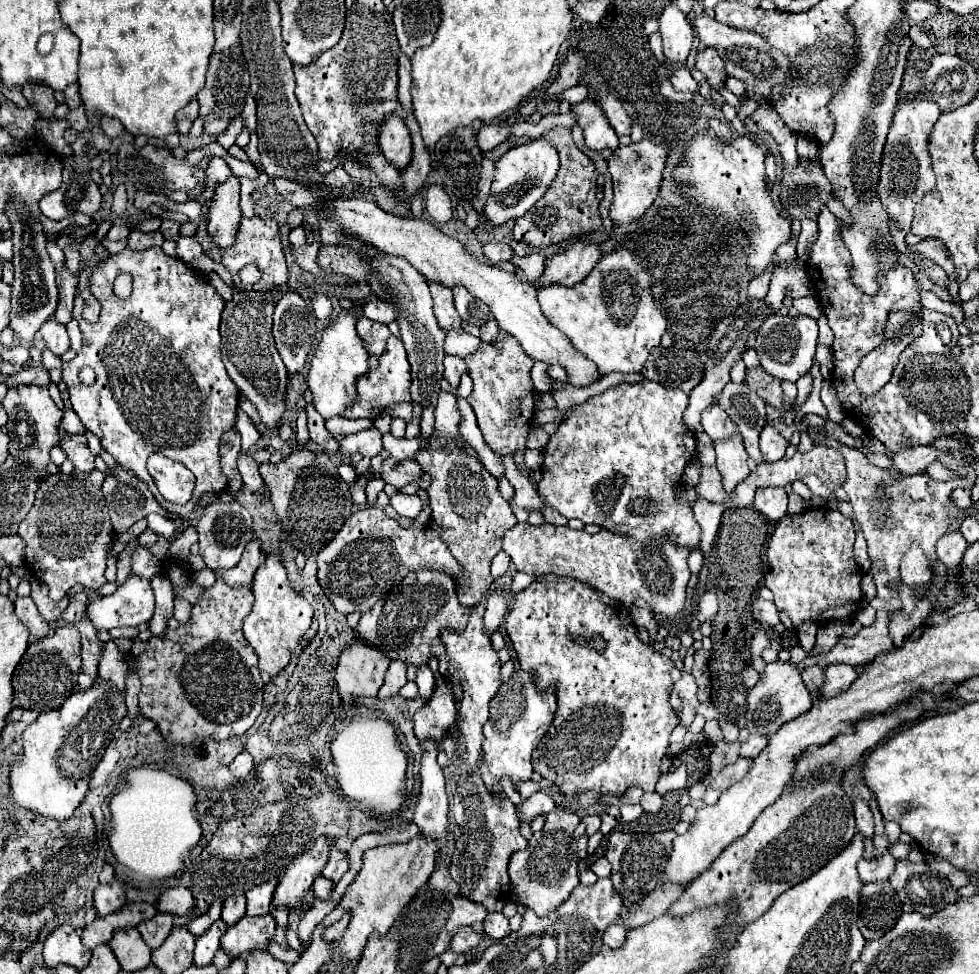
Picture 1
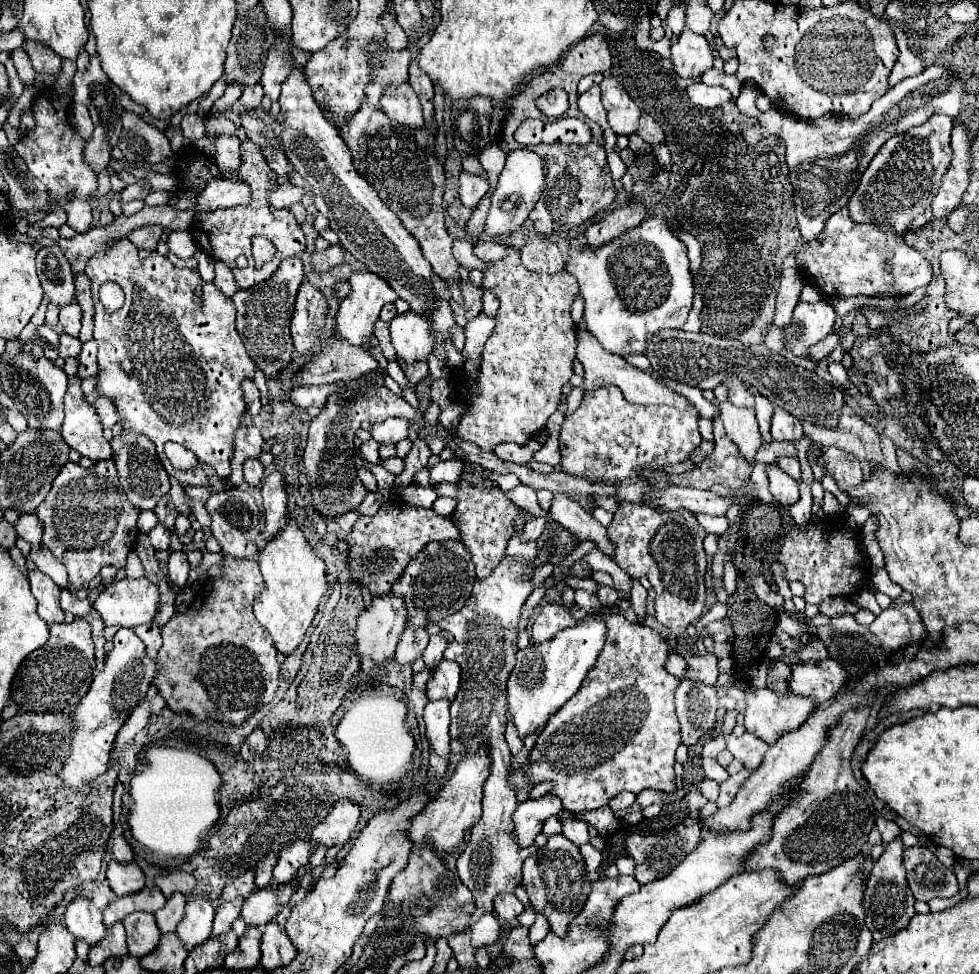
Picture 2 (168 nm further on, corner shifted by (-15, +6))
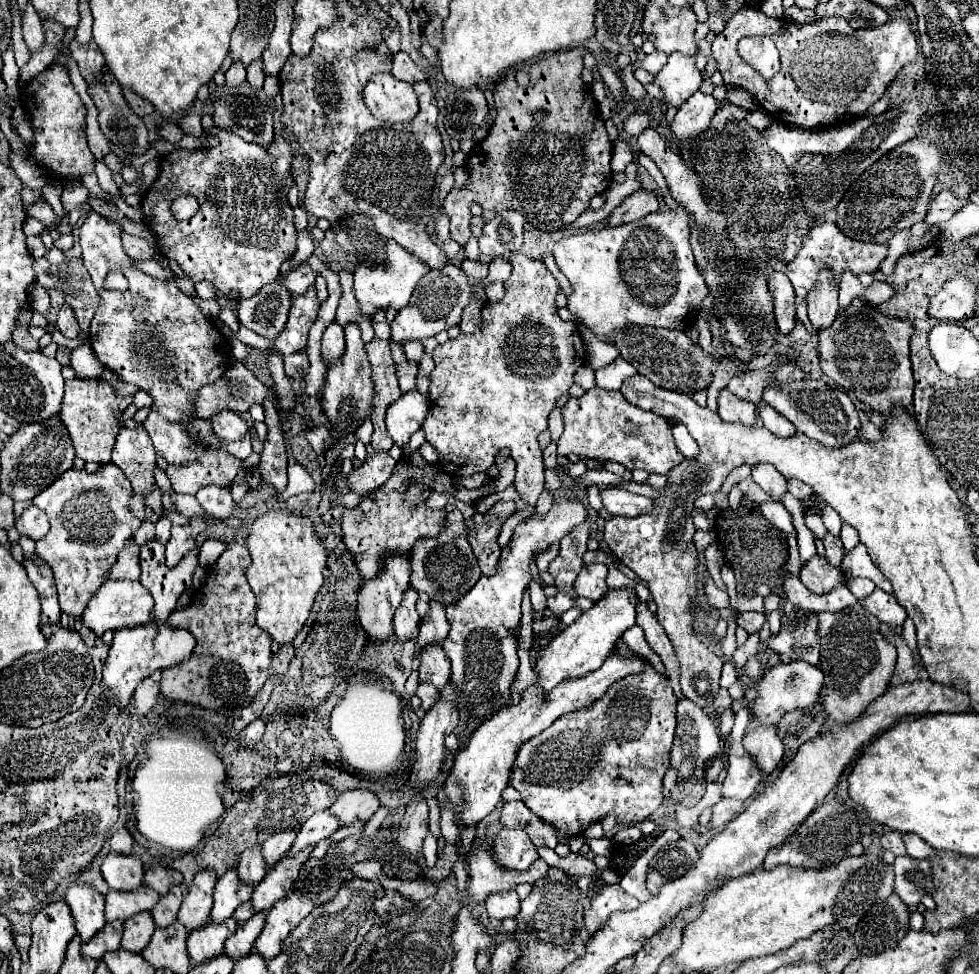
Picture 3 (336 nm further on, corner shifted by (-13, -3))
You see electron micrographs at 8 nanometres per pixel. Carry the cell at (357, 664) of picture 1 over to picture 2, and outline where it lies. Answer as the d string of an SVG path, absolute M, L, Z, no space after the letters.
M387 592L383 596L373 596L371 606L367 606L357 618L357 652L359 656L371 656L375 662L385 662L393 658L401 632L407 624L407 608L405 600L399 594Z

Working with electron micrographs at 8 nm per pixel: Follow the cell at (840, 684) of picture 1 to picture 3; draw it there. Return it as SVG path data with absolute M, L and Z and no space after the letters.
M791 661L791 663L779 663L771 667L763 681L755 685L759 689L759 697L753 703L753 711L757 717L757 723L761 725L775 725L783 713L795 711L795 709L811 709L813 703L817 703L825 689L825 673L809 665L805 661Z

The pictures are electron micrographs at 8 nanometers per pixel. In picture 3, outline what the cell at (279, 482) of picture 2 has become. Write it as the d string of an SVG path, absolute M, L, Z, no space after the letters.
M267 399L263 403L267 411L265 423L269 425L269 433L265 437L265 447L261 453L259 471L265 483L275 487L275 493L283 493L287 487L287 453L285 453L285 441L279 427L279 411L275 409L275 401Z

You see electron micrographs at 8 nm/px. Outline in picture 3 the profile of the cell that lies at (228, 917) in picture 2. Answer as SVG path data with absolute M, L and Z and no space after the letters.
M235 869L227 871L215 885L215 893L213 893L213 909L211 909L211 921L213 923L225 923L225 919L229 919L235 909L251 899L251 887L243 885L237 881L237 873Z

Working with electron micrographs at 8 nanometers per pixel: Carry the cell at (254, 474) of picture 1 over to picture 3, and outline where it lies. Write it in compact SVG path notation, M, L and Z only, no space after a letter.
M223 411L213 419L213 431L219 439L225 441L243 441L249 435L249 425L233 411Z

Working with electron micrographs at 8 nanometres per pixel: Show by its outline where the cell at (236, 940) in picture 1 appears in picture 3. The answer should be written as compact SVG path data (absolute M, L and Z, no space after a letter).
M313 847L303 849L297 857L283 857L267 875L265 879L253 889L253 897L251 897L251 907L253 913L267 913L273 903L285 899L285 895L289 895L297 873L301 871L301 865L309 859Z

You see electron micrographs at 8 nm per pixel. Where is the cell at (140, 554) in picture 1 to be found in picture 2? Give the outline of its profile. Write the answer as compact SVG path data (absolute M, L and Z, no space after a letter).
M161 522L149 532L149 538L155 550L169 550L169 536L171 536L171 530L165 528Z

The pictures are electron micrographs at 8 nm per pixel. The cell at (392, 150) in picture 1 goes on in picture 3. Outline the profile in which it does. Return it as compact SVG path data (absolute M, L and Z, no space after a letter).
M391 73L373 75L363 89L363 101L375 119L389 123L411 121L419 111L413 85L395 79Z

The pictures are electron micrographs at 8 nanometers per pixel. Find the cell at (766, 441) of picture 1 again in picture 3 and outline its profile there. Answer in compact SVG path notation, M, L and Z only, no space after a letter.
M763 405L759 409L759 417L763 421L763 425L773 431L773 435L777 437L793 437L797 433L797 429L793 427L793 423L789 423L783 415L777 415L777 411L769 405Z

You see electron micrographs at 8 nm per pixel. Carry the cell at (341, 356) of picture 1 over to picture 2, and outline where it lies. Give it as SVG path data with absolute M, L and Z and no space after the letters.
M353 272L349 278L351 294L341 302L337 312L337 334L347 338L353 346L367 346L369 336L373 332L373 324L379 318L379 312L385 304L395 302L399 296L397 292L377 274L373 272Z

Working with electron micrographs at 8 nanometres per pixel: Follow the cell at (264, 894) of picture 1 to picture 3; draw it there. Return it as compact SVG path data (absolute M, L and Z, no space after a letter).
M321 811L321 813L315 813L311 815L305 825L301 827L301 831L297 833L297 839L295 843L291 845L291 849L287 851L287 857L293 857L297 855L299 851L303 851L305 847L311 847L315 843L319 843L321 839L329 837L331 833L335 833L339 829L339 823L335 817L331 817L327 811Z

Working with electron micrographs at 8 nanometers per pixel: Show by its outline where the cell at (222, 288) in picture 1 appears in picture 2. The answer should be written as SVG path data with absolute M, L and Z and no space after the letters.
M215 262L215 278L213 284L225 294L225 296L233 296L237 292L235 286L235 278L231 276L231 270L223 266L223 262Z

